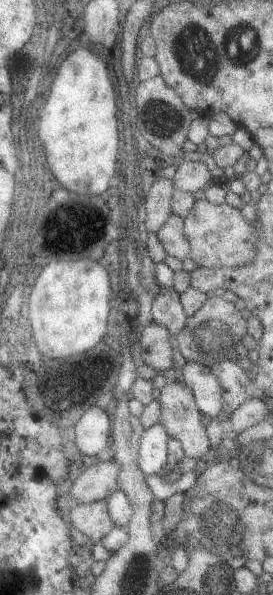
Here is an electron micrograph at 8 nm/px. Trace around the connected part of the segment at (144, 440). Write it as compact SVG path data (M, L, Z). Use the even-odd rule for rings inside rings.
M159 422L142 430L137 445L136 465L145 477L157 474L165 466L168 439Z

